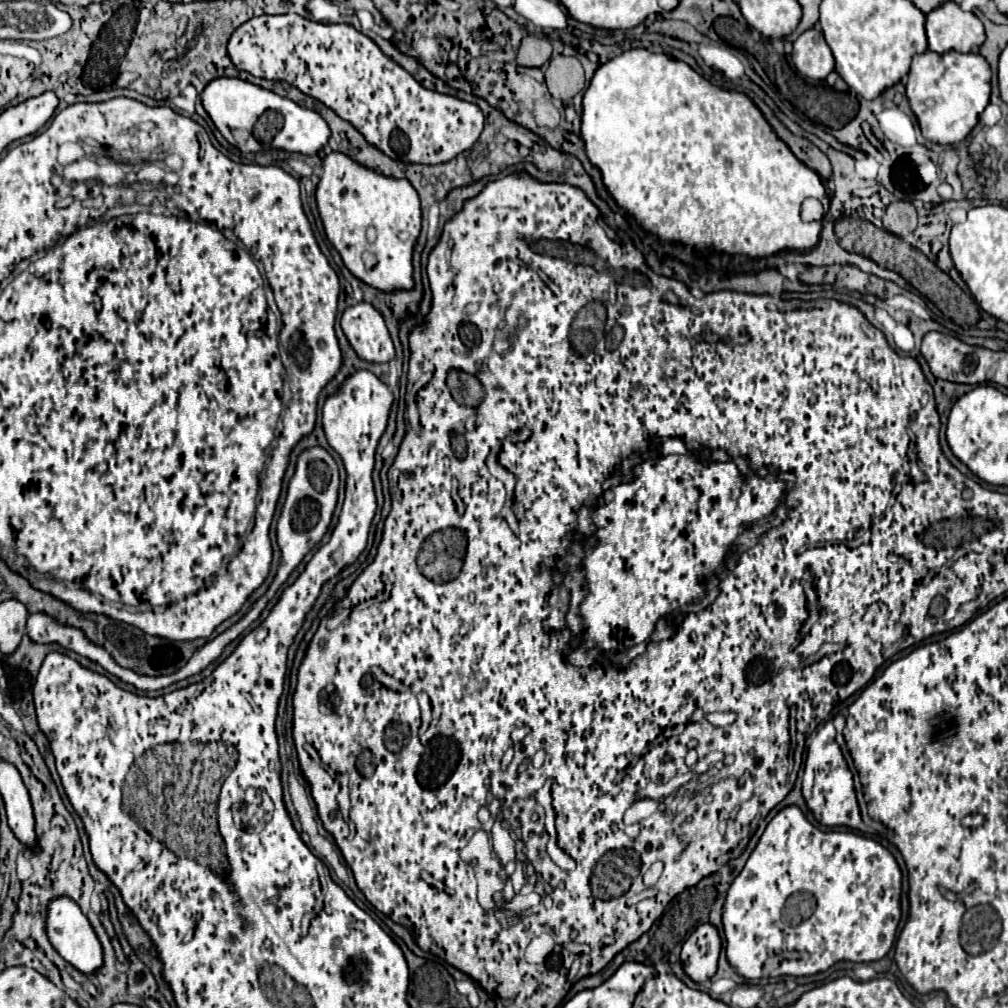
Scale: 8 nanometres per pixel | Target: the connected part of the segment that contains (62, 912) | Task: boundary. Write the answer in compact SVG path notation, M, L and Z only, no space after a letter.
M56 898L50 902L48 906L48 938L52 942L52 946L58 950L58 954L70 962L76 970L80 970L82 974L96 974L102 966L104 966L104 952L102 952L102 944L94 932L94 928L90 926L88 918L82 914L82 910L78 908L78 904L70 898Z

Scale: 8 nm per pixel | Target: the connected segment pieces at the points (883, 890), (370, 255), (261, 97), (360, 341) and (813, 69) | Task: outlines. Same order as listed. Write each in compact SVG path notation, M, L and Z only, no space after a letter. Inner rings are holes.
M798 806L782 808L766 826L744 870L732 882L722 924L726 956L744 978L808 976L834 962L874 962L888 954L900 922L900 868L878 842L854 832L822 832L812 826Z
M330 152L322 162L316 202L326 236L356 278L380 290L412 288L412 248L422 228L422 214L418 194L408 180L380 176L372 168L360 168L344 152ZM370 228L376 230L374 240L368 236Z
M214 78L206 84L200 98L204 110L222 132L222 136L234 146L240 142L242 152L286 150L312 156L330 138L330 128L316 110L298 106L290 98L278 96L272 90L260 88L240 78Z
M360 302L346 308L340 324L360 358L368 362L388 362L394 356L394 344L384 318L372 304Z
M814 28L796 38L792 62L802 76L814 80L824 80L834 70L834 56L824 40L824 34Z

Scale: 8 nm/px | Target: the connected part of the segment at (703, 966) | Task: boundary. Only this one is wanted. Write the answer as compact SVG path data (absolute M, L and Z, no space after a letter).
M714 924L698 926L682 946L684 972L698 984L708 982L718 970L722 938Z

